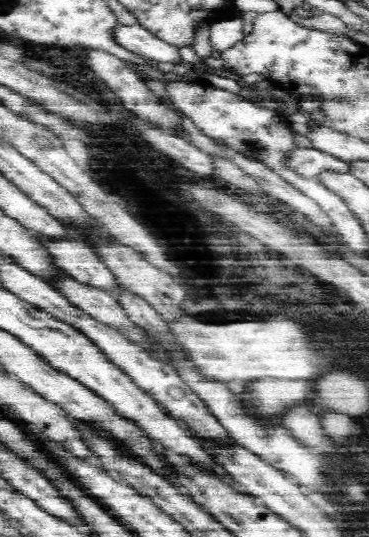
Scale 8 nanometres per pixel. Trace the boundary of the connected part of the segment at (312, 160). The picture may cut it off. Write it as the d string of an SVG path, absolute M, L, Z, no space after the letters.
M293 147L283 157L284 165L305 180L315 179L324 168L345 172L348 163L327 151L311 147Z

